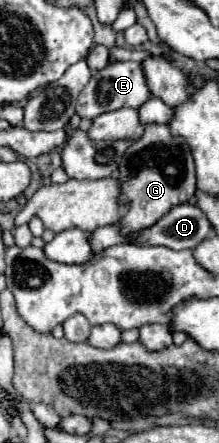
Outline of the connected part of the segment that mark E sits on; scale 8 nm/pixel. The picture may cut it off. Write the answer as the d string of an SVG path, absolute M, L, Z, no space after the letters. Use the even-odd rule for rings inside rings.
M115 61L111 65L107 65L105 69L97 71L91 81L87 83L87 87L81 91L79 101L77 101L77 115L79 117L87 117L87 119L95 119L103 113L121 109L121 107L141 107L145 101L149 101L153 95L147 87L147 79L145 79L145 71L141 67L139 61Z

